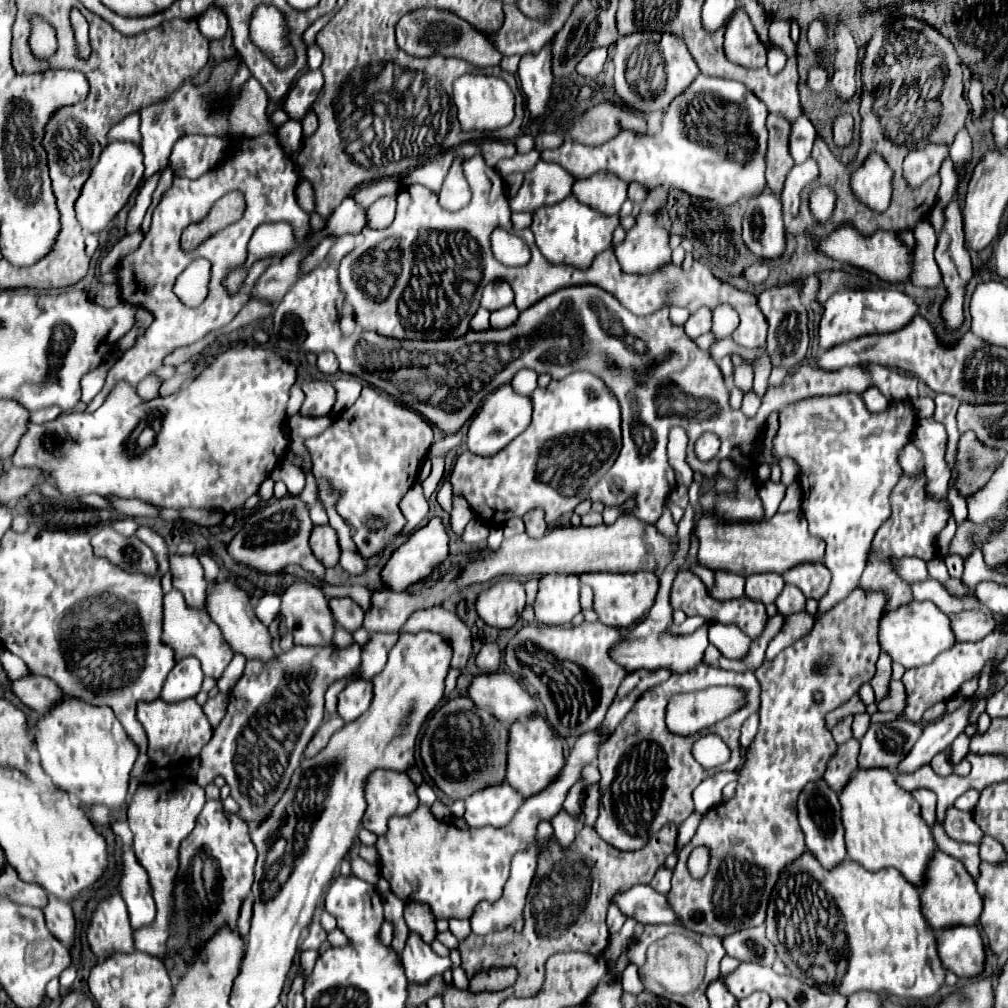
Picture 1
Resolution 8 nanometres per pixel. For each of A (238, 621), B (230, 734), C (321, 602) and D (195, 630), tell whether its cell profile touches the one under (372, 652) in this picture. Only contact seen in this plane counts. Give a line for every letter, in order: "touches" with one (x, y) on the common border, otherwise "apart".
A: apart
B: touches (359, 662)
C: apart
D: apart

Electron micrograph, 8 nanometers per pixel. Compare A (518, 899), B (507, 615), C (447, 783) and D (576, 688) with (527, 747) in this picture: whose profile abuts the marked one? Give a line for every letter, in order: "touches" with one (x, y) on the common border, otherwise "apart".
A: apart
B: apart
C: touches (507, 753)
D: touches (553, 728)

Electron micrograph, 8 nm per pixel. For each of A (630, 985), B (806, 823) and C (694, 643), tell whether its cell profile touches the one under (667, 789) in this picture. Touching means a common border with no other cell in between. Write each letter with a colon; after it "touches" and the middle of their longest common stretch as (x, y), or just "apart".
A: apart
B: apart
C: touches (687, 671)

